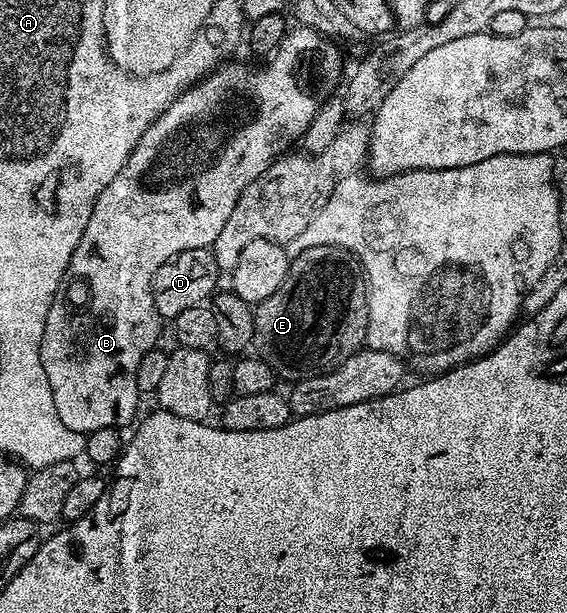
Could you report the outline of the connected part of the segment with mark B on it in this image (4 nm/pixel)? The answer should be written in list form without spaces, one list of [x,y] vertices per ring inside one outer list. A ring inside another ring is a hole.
[[[300,28],[297,31],[296,35],[293,33],[291,36],[285,37],[282,45],[261,65],[257,74],[251,74],[249,78],[244,78],[244,74],[235,74],[234,72],[219,74],[218,78],[208,78],[208,82],[196,86],[196,90],[192,90],[192,94],[184,94],[184,98],[180,98],[180,102],[176,102],[176,106],[170,107],[168,114],[164,114],[164,118],[160,118],[160,122],[152,122],[150,128],[146,128],[146,132],[142,132],[142,136],[130,152],[122,172],[118,172],[118,176],[114,176],[114,180],[110,180],[110,184],[106,184],[106,188],[102,188],[98,200],[94,204],[94,212],[90,212],[90,220],[86,220],[86,232],[82,232],[82,240],[78,240],[78,248],[74,248],[74,256],[62,276],[60,287],[52,301],[50,316],[46,316],[46,328],[42,332],[42,344],[40,345],[42,368],[46,368],[46,380],[50,380],[54,408],[58,412],[58,420],[62,420],[62,424],[66,424],[66,428],[87,436],[91,430],[98,428],[110,428],[111,426],[124,428],[124,425],[135,416],[136,409],[139,408],[140,401],[142,401],[136,379],[138,363],[141,362],[142,356],[146,356],[146,352],[153,350],[159,343],[156,341],[160,338],[160,325],[162,325],[162,319],[152,295],[154,272],[158,272],[158,268],[162,268],[162,264],[166,264],[166,260],[178,256],[178,252],[186,252],[190,248],[211,248],[214,240],[218,240],[218,232],[222,232],[222,227],[226,225],[230,212],[234,212],[234,204],[238,204],[238,196],[242,196],[244,189],[254,180],[258,180],[258,176],[262,176],[262,172],[266,172],[266,168],[270,168],[270,164],[275,162],[282,152],[295,147],[292,145],[295,142],[297,145],[303,139],[306,128],[310,128],[310,120],[314,120],[314,112],[321,104],[321,99],[316,98],[316,90],[312,87],[312,70],[320,70],[320,74],[324,78],[338,77],[340,74],[340,54],[329,39],[317,34],[316,31],[307,28]]]

